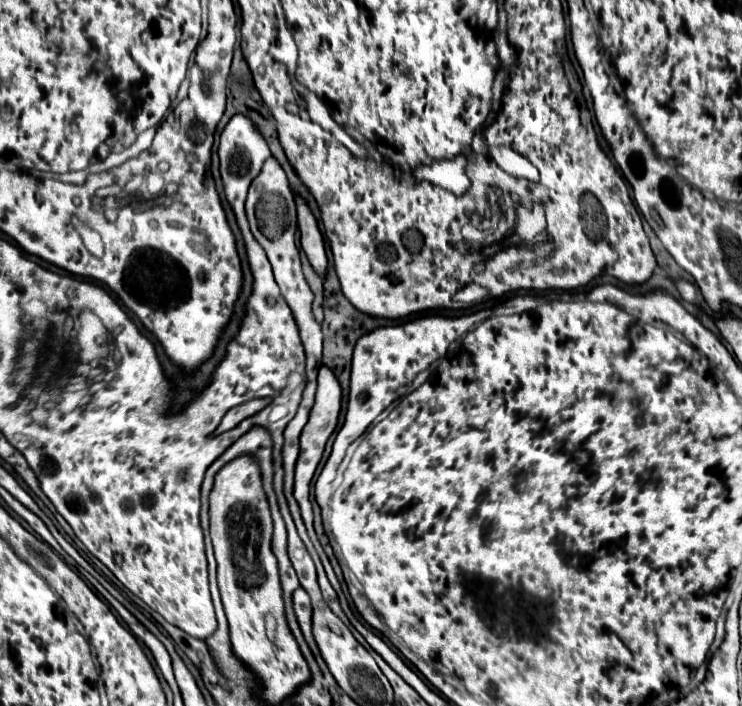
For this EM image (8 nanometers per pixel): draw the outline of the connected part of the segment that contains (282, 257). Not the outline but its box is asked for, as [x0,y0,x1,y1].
[246,157,322,381]

